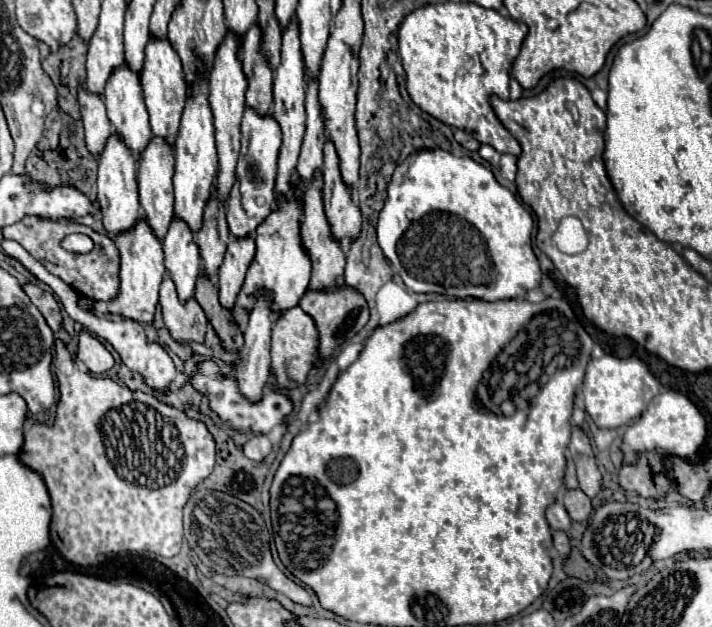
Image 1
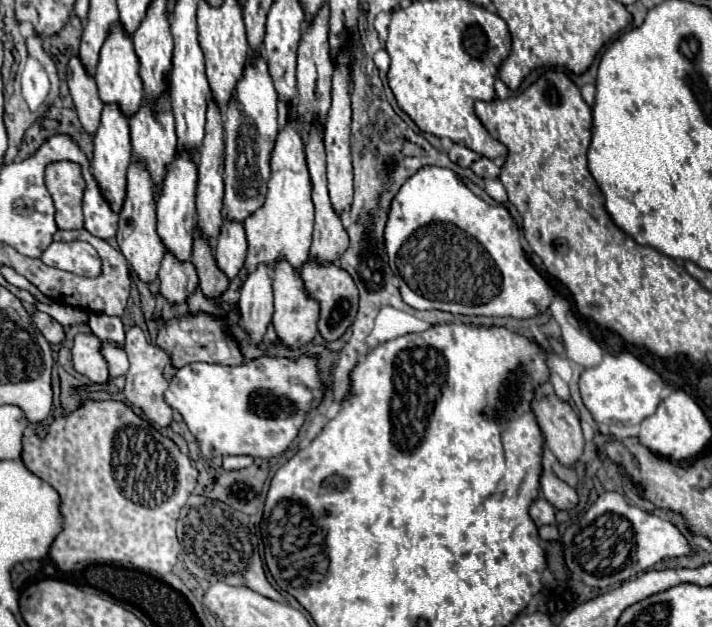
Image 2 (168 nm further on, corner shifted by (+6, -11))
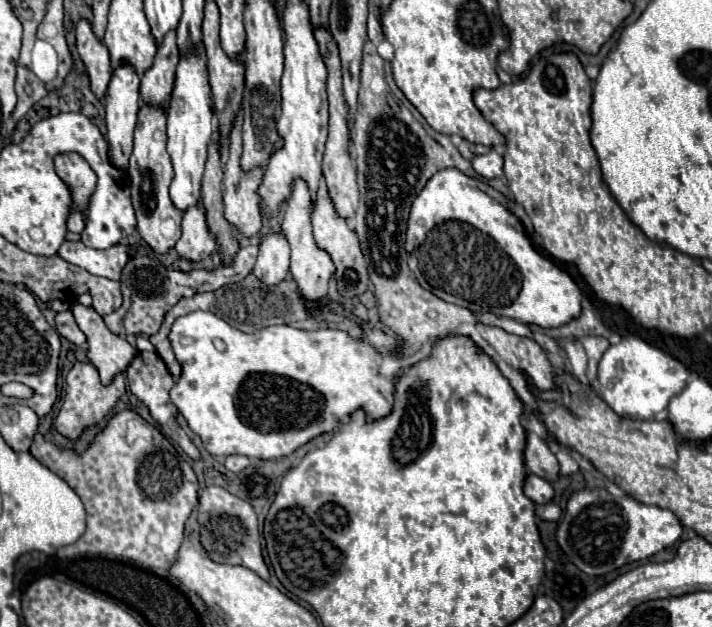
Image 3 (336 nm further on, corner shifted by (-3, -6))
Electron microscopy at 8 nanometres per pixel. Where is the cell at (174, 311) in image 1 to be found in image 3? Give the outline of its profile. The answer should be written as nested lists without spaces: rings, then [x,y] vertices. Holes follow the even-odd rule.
[[[198,200],[196,206],[190,206],[190,208],[182,214],[182,238],[176,242],[176,250],[178,250],[178,254],[180,254],[182,258],[194,260],[194,262],[206,260],[206,258],[216,250],[216,238],[214,238],[214,234],[208,230],[204,206],[202,206],[200,200]]]

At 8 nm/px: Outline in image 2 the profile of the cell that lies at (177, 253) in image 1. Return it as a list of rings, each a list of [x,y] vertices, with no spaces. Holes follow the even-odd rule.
[[[183,151],[171,161],[169,173],[161,187],[161,195],[157,199],[159,237],[165,249],[171,251],[171,255],[175,255],[175,259],[179,259],[181,263],[191,259],[191,247],[193,247],[193,235],[195,235],[195,187],[197,187],[197,167],[191,161],[189,153]]]

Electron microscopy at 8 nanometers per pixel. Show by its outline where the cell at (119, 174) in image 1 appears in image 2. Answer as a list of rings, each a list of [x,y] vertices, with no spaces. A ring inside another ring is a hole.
[[[105,105],[101,115],[101,125],[95,133],[95,151],[93,151],[93,177],[99,183],[99,191],[103,199],[109,203],[113,211],[123,207],[123,195],[127,193],[127,163],[131,163],[131,137],[129,137],[129,123],[127,117],[115,107]]]

